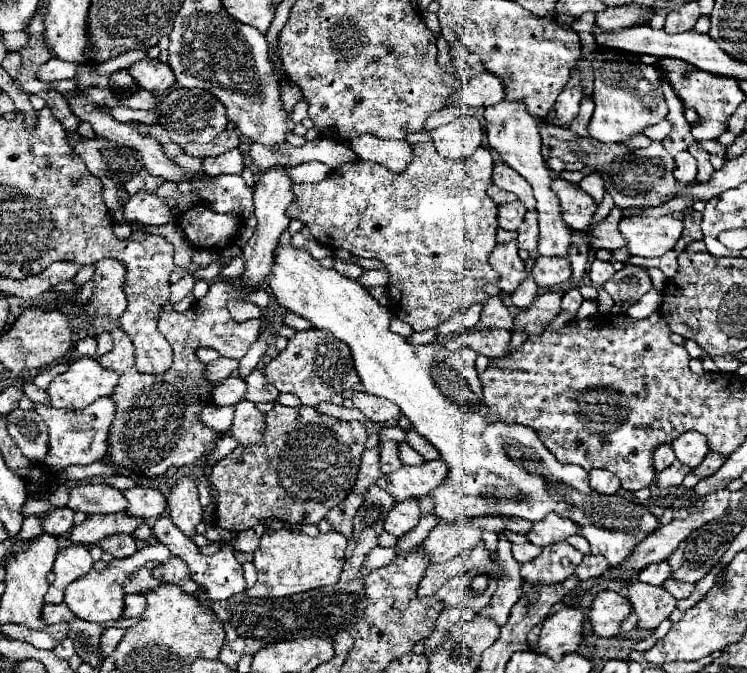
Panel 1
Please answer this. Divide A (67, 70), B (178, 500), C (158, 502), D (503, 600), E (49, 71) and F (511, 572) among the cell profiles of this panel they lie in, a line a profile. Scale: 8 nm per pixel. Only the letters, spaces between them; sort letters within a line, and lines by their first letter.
A E
B
C
D F

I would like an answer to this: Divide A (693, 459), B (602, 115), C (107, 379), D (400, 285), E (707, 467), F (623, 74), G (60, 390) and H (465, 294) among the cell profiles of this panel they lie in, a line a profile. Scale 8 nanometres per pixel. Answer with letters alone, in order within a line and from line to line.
A
B F
C G
D H
E

